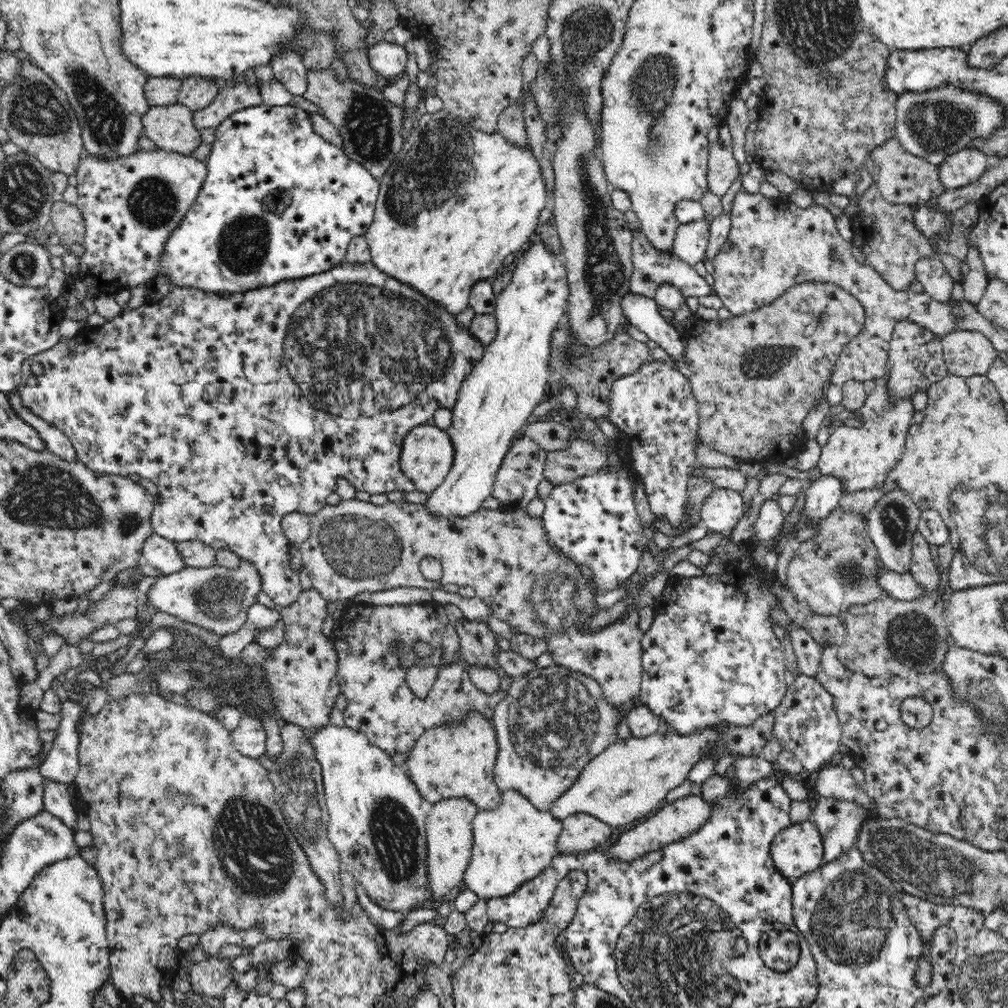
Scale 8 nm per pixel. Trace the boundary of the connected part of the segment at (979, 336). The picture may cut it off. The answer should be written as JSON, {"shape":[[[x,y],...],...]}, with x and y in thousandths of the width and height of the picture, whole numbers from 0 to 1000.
{"shape":[[[957,327],[943,329],[933,335],[933,339],[941,371],[946,373],[960,375],[961,373],[978,372],[986,356],[992,352],[982,337],[973,329]]]}

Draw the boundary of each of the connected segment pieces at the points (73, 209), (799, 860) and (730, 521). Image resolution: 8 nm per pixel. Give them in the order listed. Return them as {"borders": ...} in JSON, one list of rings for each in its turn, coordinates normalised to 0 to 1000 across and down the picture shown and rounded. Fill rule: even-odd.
{"borders":[[[[60,194],[52,203],[50,213],[52,227],[63,242],[79,240],[84,233],[85,220],[77,203],[63,200]]],[[[806,814],[776,821],[764,839],[772,865],[786,875],[817,858],[817,836]]],[[[710,485],[696,499],[695,515],[705,528],[722,529],[734,518],[739,504],[734,489],[724,485]]]]}

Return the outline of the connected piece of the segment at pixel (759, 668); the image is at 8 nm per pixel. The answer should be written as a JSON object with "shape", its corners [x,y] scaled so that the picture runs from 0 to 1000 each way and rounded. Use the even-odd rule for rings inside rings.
{"shape":[[[812,472],[811,475],[805,478],[804,484],[798,487],[799,496],[798,502],[792,511],[792,515],[786,520],[785,526],[780,529],[777,528],[778,523],[776,522],[776,528],[772,530],[770,536],[766,536],[766,540],[756,540],[747,534],[742,542],[738,543],[741,552],[737,553],[734,557],[728,557],[726,560],[721,560],[720,565],[714,569],[696,569],[694,571],[686,572],[666,572],[659,581],[657,589],[655,590],[655,599],[651,601],[651,611],[648,613],[648,617],[644,624],[639,628],[636,635],[637,640],[637,653],[636,658],[638,661],[638,668],[636,673],[636,686],[634,687],[633,697],[641,699],[653,712],[663,716],[665,723],[673,729],[686,729],[687,727],[695,727],[700,723],[711,723],[712,721],[720,719],[732,719],[732,720],[744,720],[747,719],[750,714],[755,713],[755,710],[763,709],[768,707],[770,702],[777,698],[781,688],[781,681],[784,677],[784,671],[781,667],[781,659],[779,648],[777,647],[777,639],[775,635],[770,631],[768,627],[768,618],[765,612],[766,604],[777,603],[777,599],[771,591],[771,587],[767,587],[767,579],[763,573],[766,570],[770,570],[771,557],[775,552],[773,541],[778,534],[783,538],[791,540],[791,528],[794,525],[800,523],[810,522],[814,516],[817,516],[825,507],[829,506],[832,497],[836,492],[836,479],[828,472]]]}

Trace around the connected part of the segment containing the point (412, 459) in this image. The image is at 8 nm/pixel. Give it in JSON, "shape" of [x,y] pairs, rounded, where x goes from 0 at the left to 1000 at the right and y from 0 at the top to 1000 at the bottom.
{"shape":[[[419,422],[411,425],[403,433],[403,437],[399,440],[397,460],[399,468],[413,481],[413,485],[427,490],[442,476],[442,472],[444,472],[443,470],[449,461],[450,452],[452,452],[452,444],[442,427],[438,427],[434,423]]]}

